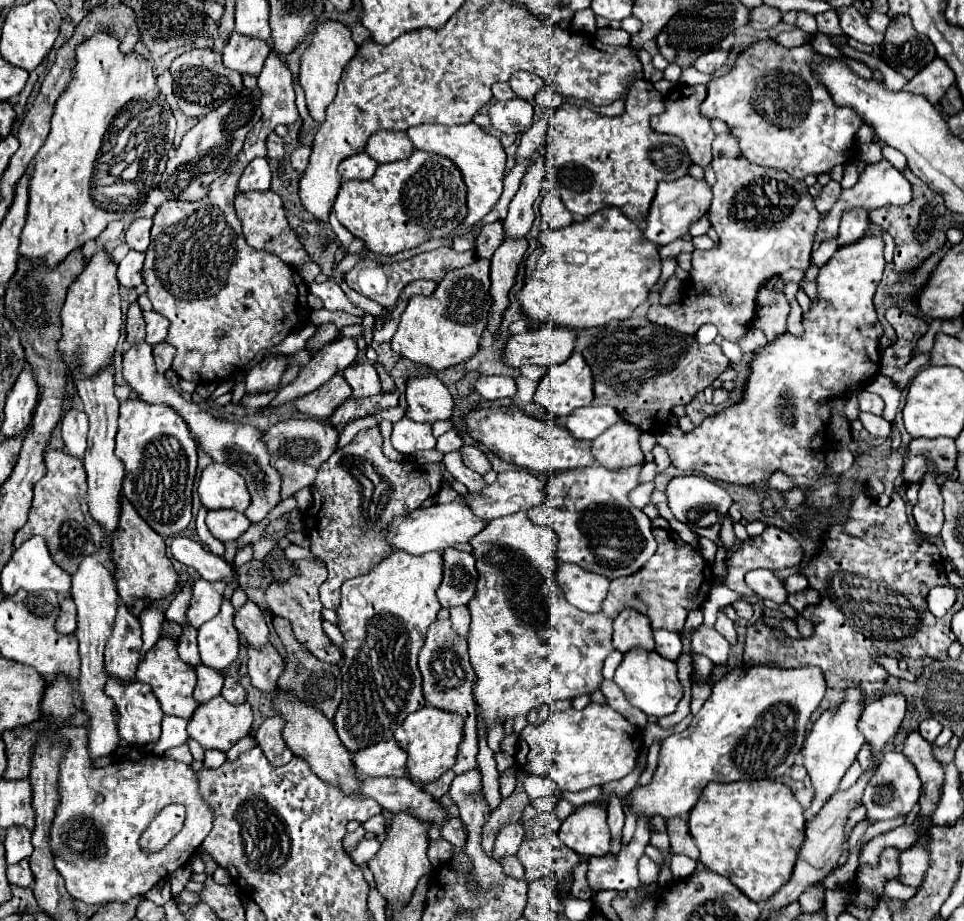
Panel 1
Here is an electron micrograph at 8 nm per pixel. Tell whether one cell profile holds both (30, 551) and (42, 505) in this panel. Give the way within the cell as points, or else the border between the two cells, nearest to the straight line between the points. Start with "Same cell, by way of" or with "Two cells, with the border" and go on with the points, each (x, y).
Two cells, with the border (14, 549), (19, 549), (20, 545), (29, 540), (31, 536), (43, 536), (55, 564), (58, 564), (59, 568), (65, 570), (67, 574), (72, 575)

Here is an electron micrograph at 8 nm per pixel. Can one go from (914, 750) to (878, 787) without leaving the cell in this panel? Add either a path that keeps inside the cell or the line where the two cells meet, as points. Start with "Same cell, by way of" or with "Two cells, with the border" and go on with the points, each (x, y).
Two cells, with the border (900, 749), (915, 765), (922, 780), (922, 792), (919, 802)

